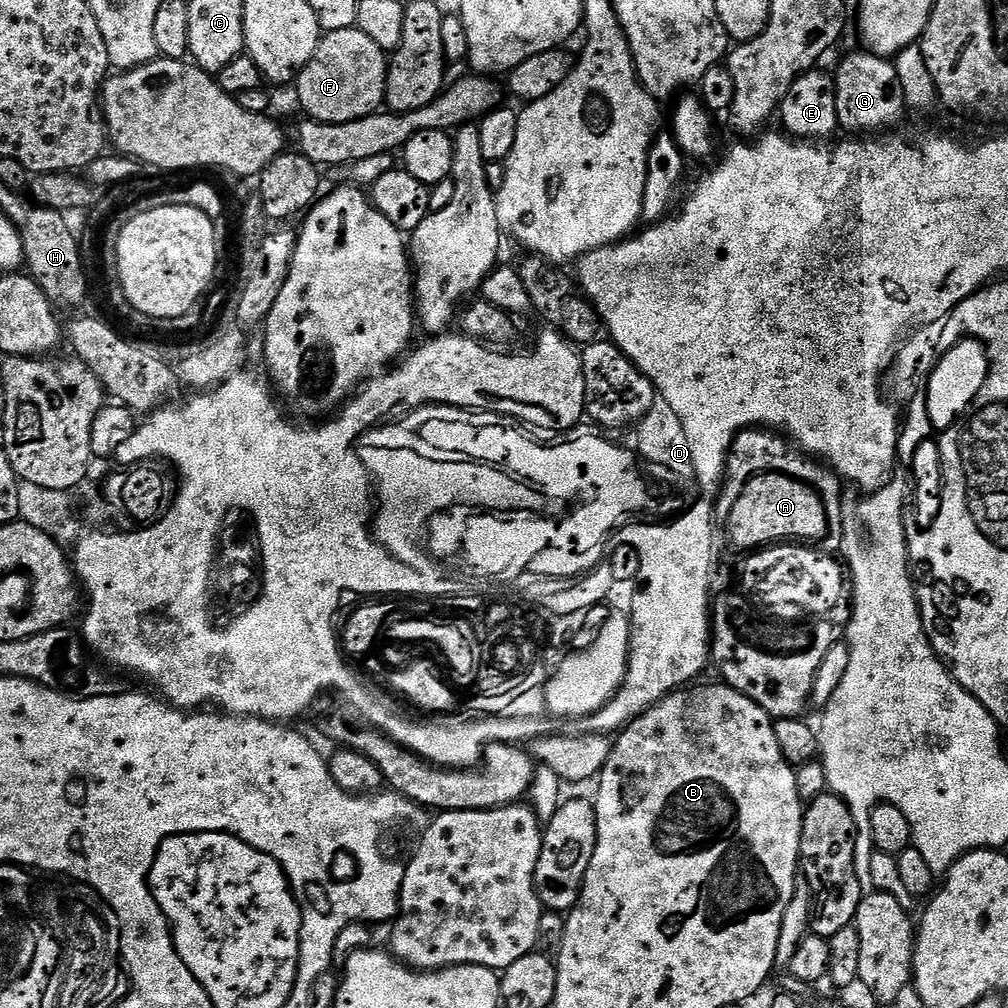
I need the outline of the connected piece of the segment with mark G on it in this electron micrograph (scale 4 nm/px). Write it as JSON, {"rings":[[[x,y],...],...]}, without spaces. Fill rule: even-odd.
{"rings":[[[867,50],[852,52],[834,71],[838,125],[848,134],[876,134],[880,127],[892,130],[906,114],[902,83],[891,59]]]}

